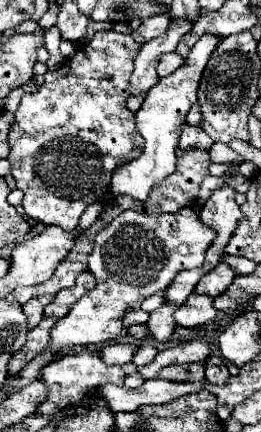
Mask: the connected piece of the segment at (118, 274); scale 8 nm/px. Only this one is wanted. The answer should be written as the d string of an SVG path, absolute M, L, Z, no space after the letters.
M184 207L184 211L176 215L166 213L166 215L156 215L156 217L142 215L132 209L120 213L110 225L106 225L96 235L94 251L88 255L88 267L96 275L98 285L92 291L88 291L84 299L80 299L76 307L72 307L72 311L56 323L56 327L52 327L50 345L66 353L66 351L72 351L74 347L90 347L90 345L100 345L100 343L116 339L122 331L124 315L128 311L140 309L142 301L150 297L152 293L166 289L180 271L200 267L204 263L204 253L208 245L212 243L212 239L214 239L214 231L200 223L200 217L196 211L192 211L192 207Z

